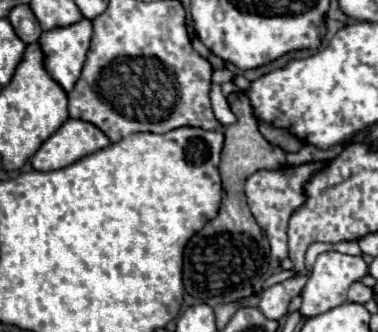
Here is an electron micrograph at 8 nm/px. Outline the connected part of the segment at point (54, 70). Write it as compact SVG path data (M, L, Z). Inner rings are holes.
M82 19L70 27L44 31L38 39L46 71L66 93L72 91L80 77L90 39L92 23L88 19Z

